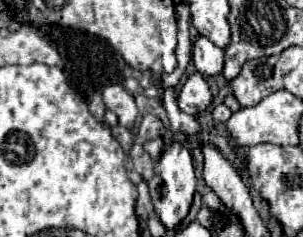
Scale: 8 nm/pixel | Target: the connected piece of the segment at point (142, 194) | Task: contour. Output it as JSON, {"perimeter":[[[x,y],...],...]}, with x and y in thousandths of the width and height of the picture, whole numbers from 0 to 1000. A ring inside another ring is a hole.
{"perimeter":[[[469,764],[462,781],[455,781],[455,848],[449,848],[449,907],[462,916],[462,924],[488,924],[495,907],[502,907],[502,890],[508,890],[508,873],[502,873],[502,857],[495,857],[495,823],[488,823],[488,781]]]}

